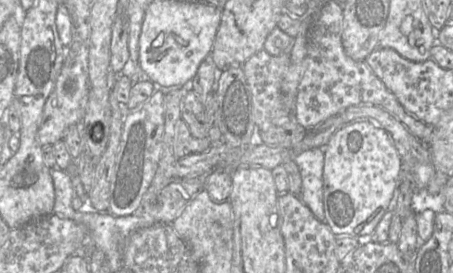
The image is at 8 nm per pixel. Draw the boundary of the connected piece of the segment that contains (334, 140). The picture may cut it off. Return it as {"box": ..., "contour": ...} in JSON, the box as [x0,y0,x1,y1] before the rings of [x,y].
{"box":[324,120,402,237],"contour":[[[369,120],[342,126],[324,147],[325,222],[336,237],[372,235],[389,209],[402,171],[400,155],[385,129]]]}

